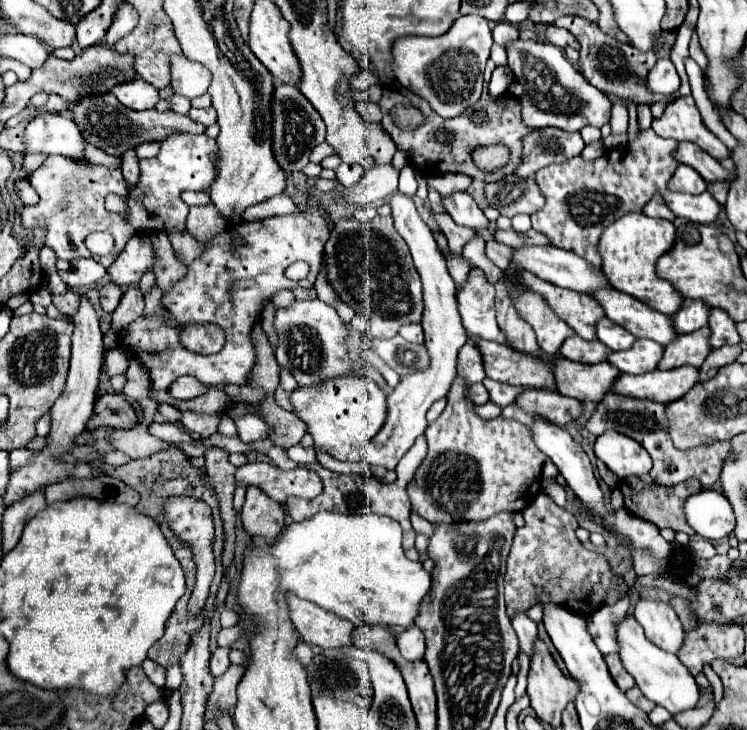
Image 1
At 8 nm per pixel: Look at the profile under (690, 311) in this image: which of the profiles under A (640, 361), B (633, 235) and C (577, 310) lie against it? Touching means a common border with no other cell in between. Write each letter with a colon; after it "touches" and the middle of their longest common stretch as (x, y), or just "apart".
A: apart
B: touches (679, 307)
C: apart

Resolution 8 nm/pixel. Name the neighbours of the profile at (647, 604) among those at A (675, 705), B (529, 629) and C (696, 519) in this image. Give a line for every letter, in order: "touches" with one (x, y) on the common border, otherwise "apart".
A: touches (652, 641)
B: apart
C: apart

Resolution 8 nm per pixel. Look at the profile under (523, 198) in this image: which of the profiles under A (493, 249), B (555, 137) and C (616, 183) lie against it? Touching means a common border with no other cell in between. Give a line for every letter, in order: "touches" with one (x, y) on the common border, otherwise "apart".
A: apart
B: touches (525, 177)
C: touches (542, 195)

